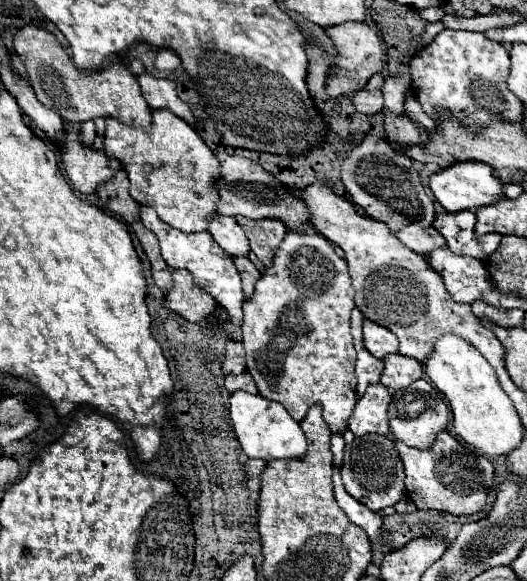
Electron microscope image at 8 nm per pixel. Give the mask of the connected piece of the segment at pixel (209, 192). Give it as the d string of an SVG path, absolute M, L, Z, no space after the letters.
M152 111L152 129L134 129L128 125L122 125L114 119L106 121L106 133L104 133L104 153L108 157L116 157L130 179L130 195L140 205L152 207L158 217L162 217L164 223L168 223L174 229L180 231L208 231L208 223L214 215L218 215L218 179L220 179L220 163L216 155L206 147L206 143L200 139L194 127L190 127L186 121L178 119L170 111Z

